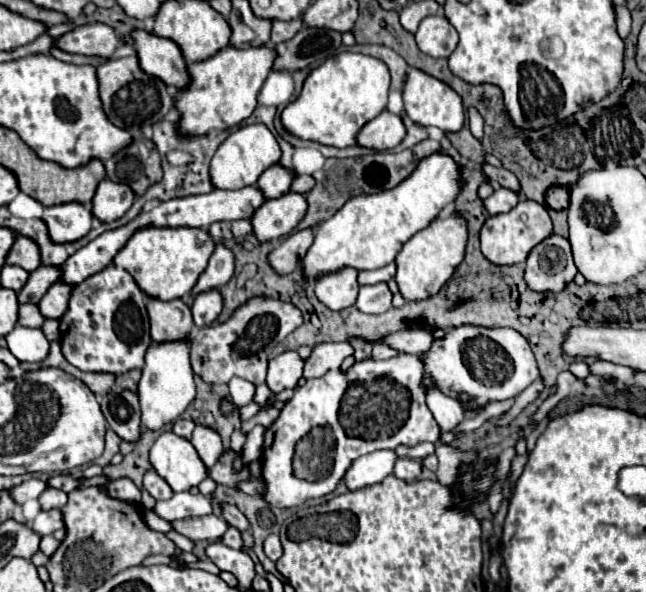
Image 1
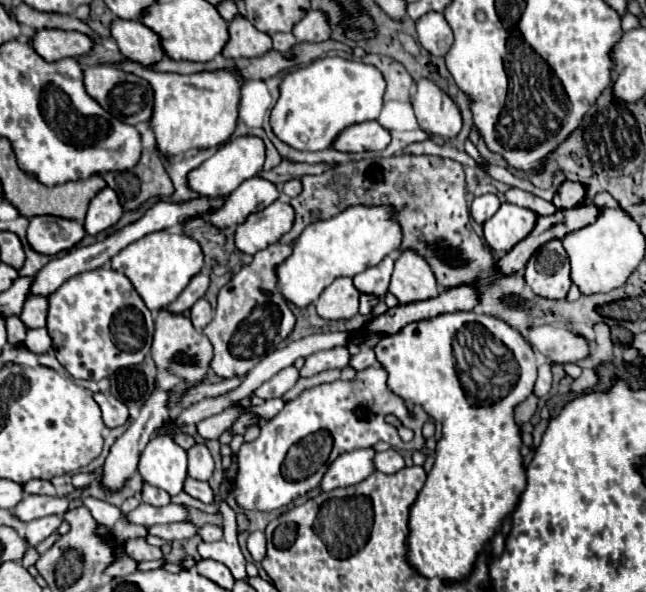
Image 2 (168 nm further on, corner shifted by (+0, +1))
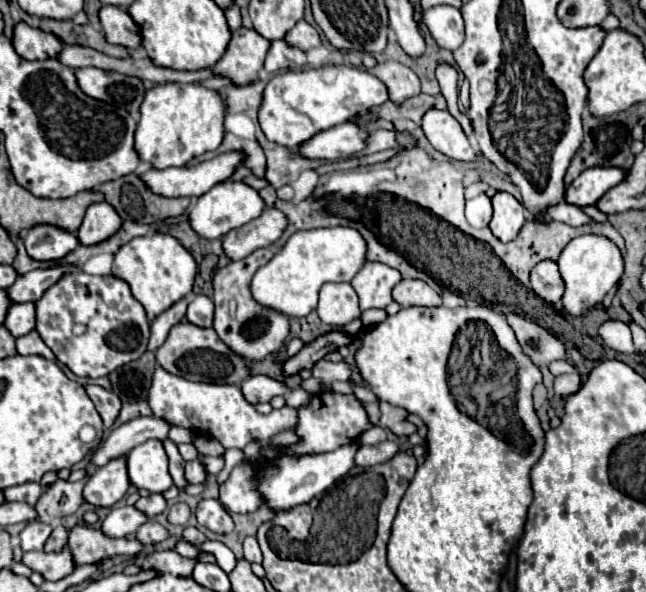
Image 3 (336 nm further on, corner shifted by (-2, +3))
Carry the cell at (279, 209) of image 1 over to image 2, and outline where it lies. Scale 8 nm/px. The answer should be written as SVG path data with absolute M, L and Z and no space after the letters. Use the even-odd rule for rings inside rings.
M275 200L271 206L267 206L261 212L255 212L253 216L247 218L245 224L237 226L235 230L235 246L243 252L243 254L255 254L261 248L267 248L269 244L275 244L283 234L287 234L293 226L293 208L287 202Z

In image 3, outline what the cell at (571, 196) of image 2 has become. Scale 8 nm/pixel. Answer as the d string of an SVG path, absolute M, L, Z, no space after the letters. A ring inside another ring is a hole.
M587 168L565 190L565 202L575 206L595 204L609 188L625 178L621 168Z

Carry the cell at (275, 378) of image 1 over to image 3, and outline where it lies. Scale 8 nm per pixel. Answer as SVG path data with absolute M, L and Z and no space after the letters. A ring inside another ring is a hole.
M257 374L257 376L249 376L247 380L243 380L241 390L243 390L243 396L251 404L257 404L257 402L271 402L271 398L283 396L289 388L281 380Z

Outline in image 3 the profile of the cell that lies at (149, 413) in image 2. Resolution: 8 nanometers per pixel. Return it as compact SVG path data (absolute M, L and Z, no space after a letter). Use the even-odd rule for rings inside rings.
M117 456L89 478L83 498L95 506L113 506L125 498L129 486L127 456Z

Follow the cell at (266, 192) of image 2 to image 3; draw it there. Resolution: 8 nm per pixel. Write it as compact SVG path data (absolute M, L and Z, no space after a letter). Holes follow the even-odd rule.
M221 182L213 186L207 194L199 196L197 204L189 208L189 224L201 238L223 238L229 230L239 228L255 218L265 210L265 202L255 188L245 182Z

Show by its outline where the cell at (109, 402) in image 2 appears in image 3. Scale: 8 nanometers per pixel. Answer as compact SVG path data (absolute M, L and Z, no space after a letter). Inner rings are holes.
M87 386L87 394L93 400L93 404L97 406L97 412L99 412L105 428L111 428L111 424L119 416L121 400L113 392L109 392L109 390L101 388L101 386Z

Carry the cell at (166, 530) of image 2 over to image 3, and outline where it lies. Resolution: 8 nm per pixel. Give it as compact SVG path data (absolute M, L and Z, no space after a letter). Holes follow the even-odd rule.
M147 522L137 530L137 540L141 540L147 548L155 546L157 542L163 542L169 538L169 532L159 522Z

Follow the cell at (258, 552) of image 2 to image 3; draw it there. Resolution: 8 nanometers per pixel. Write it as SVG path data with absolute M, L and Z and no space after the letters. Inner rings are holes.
M247 536L243 542L243 552L245 552L245 560L247 562L261 562L261 550L259 550L259 542L255 536Z

